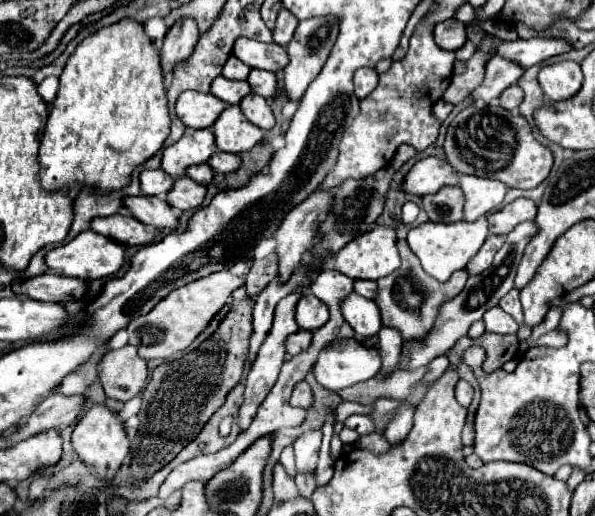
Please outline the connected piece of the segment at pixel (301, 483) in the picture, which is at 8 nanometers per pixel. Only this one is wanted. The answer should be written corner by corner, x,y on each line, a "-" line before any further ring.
298,471
296,477
294,477
294,481
296,481
296,487
302,493
302,497
308,497
310,499
312,491
316,489
316,475
314,473
300,473

